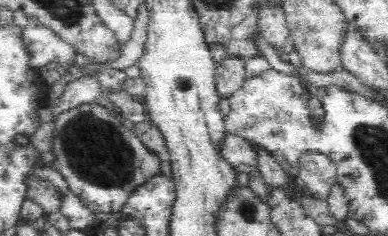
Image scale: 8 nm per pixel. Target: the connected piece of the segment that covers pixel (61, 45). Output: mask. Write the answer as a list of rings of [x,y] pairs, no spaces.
[[[29,21],[26,27],[21,28],[23,47],[27,49],[30,67],[40,68],[48,62],[55,61],[62,65],[62,71],[68,70],[68,59],[74,54],[74,50],[58,38],[48,27]]]

